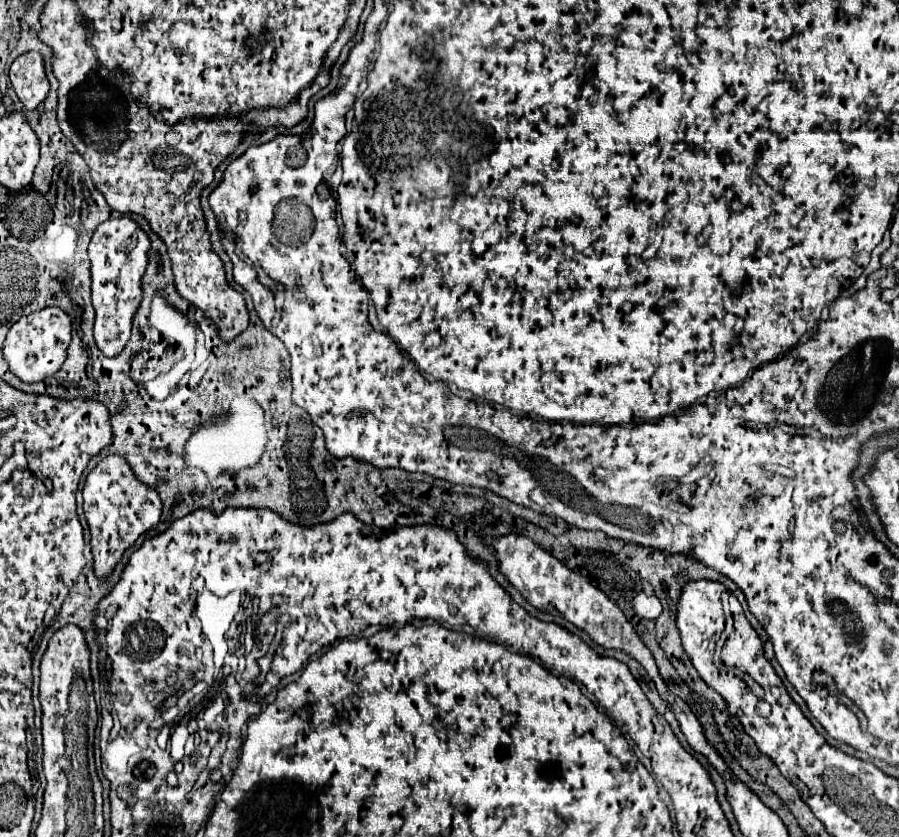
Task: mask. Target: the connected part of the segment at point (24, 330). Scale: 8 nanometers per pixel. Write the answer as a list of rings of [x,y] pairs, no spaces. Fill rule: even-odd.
[[[43,308],[29,316],[21,316],[3,342],[3,358],[7,360],[9,370],[23,382],[41,382],[43,378],[53,376],[67,358],[72,330],[72,321],[59,308]]]

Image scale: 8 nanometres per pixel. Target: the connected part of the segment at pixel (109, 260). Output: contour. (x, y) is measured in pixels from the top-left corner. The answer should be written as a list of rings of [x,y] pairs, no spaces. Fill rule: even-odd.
[[[127,216],[105,220],[93,234],[89,242],[91,258],[91,280],[93,280],[93,308],[95,326],[93,336],[97,348],[105,356],[117,356],[131,334],[131,320],[141,302],[141,278],[147,266],[149,238],[147,234]]]

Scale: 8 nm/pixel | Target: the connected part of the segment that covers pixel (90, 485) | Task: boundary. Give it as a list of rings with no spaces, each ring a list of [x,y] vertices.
[[[109,454],[105,462],[101,460],[87,476],[83,488],[83,514],[87,518],[91,530],[91,546],[93,546],[93,568],[99,578],[107,578],[115,564],[121,560],[123,552],[135,544],[135,540],[153,528],[161,518],[161,500],[159,494],[143,484],[129,462],[123,456]]]

